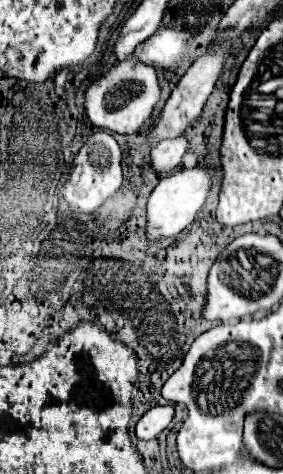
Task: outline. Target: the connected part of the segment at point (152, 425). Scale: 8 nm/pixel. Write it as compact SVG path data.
M172 406L150 408L136 424L138 440L152 440L152 438L156 438L162 430L166 430L166 426L170 424L172 416L174 416L174 408Z

